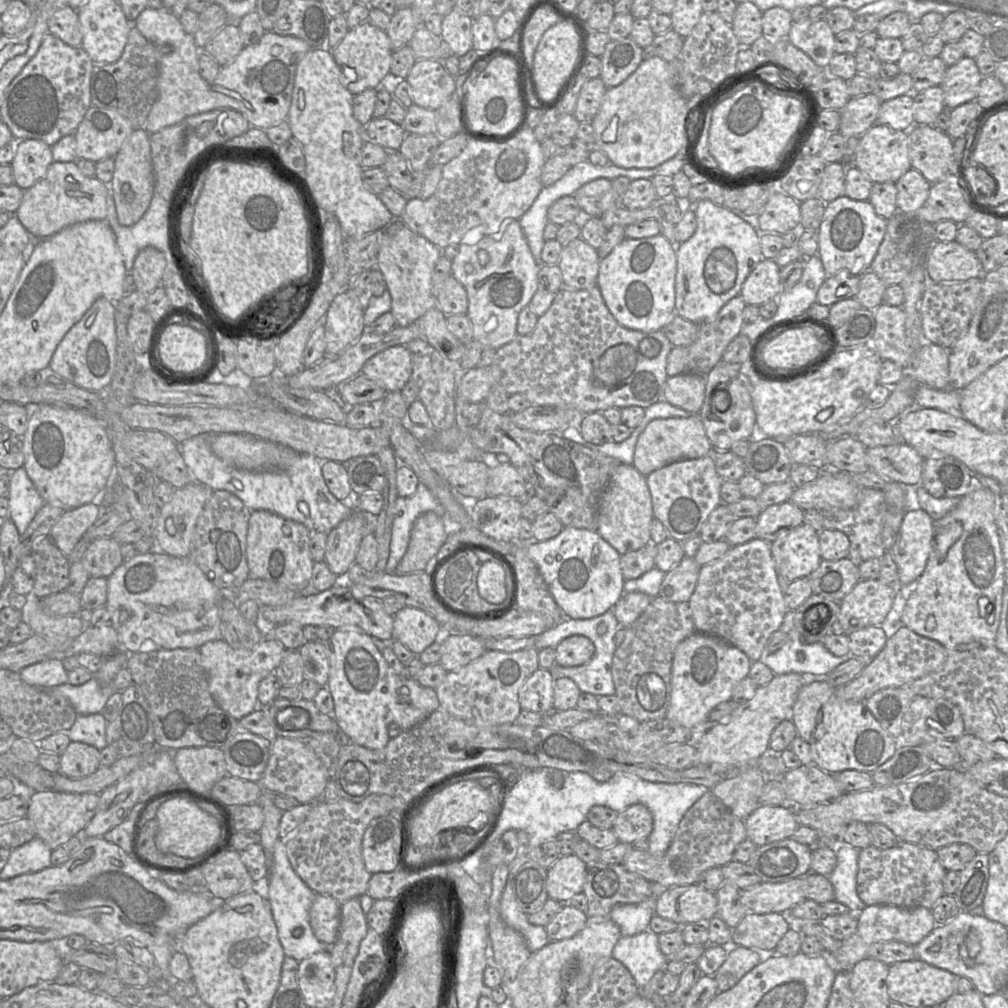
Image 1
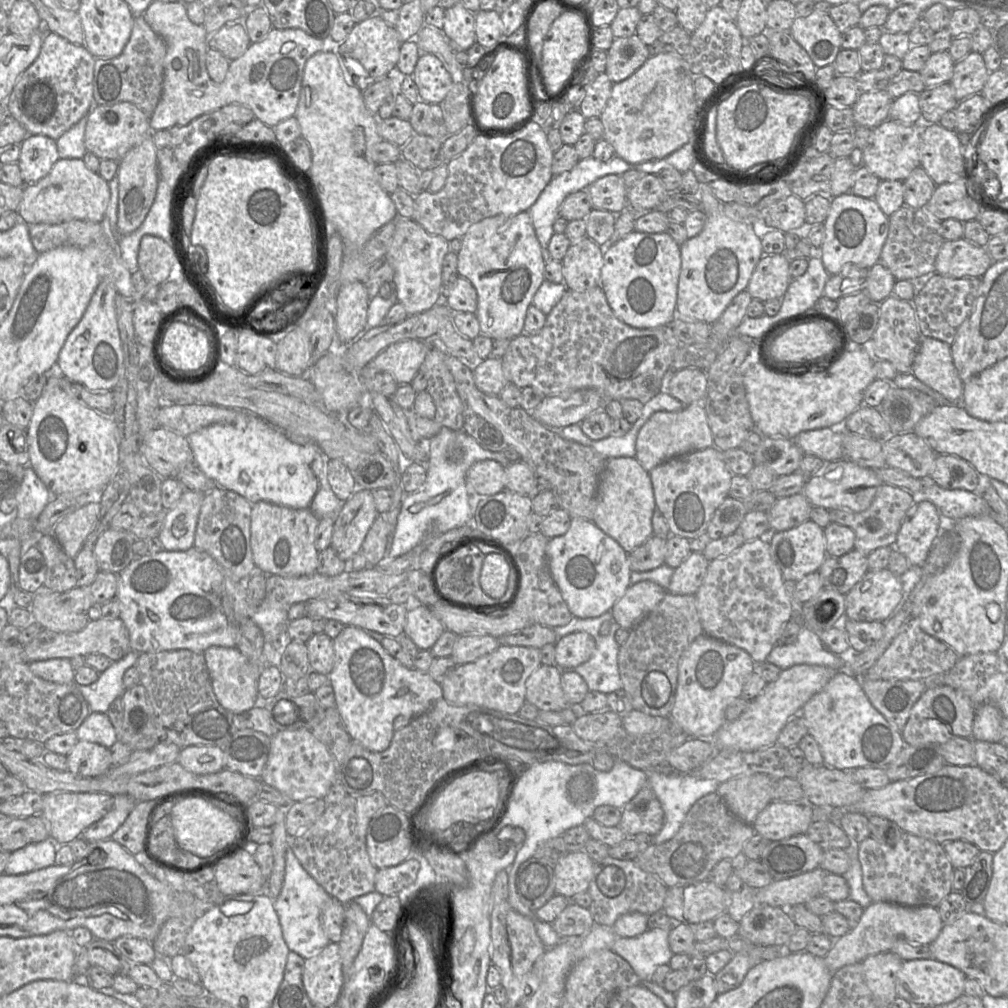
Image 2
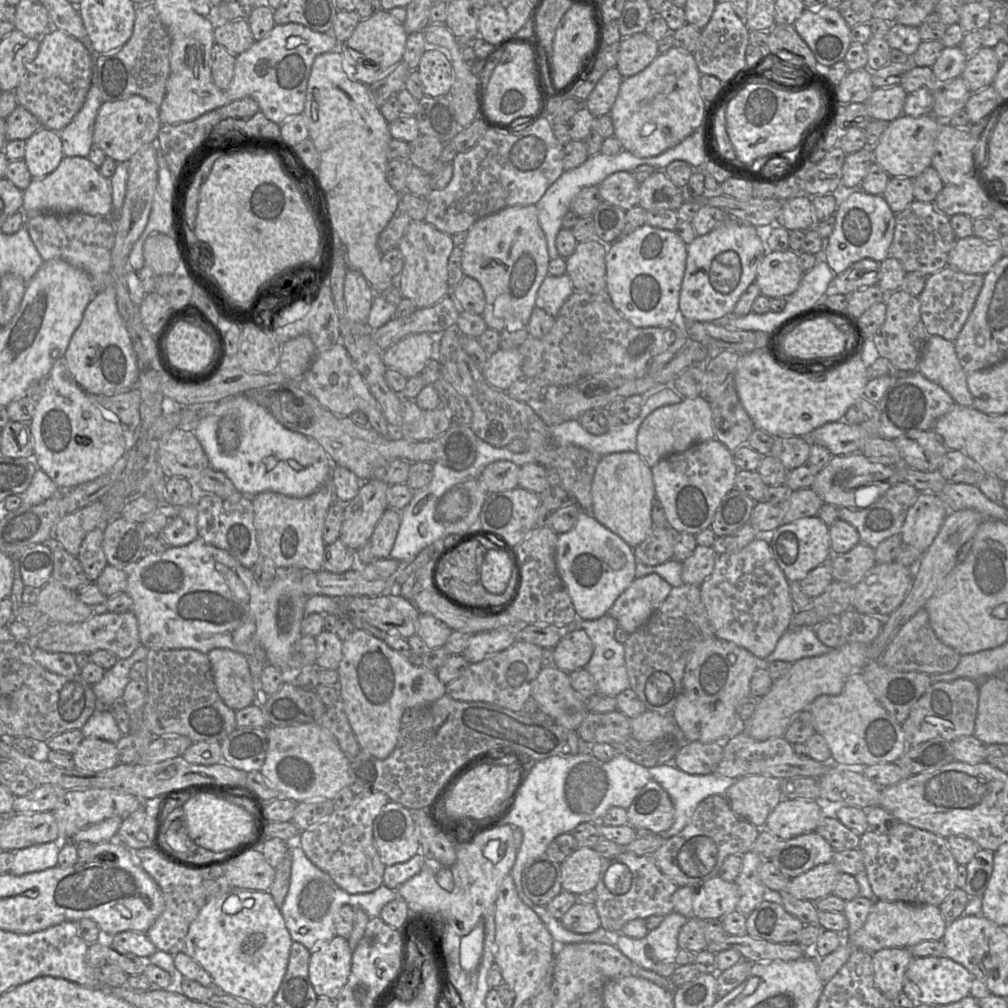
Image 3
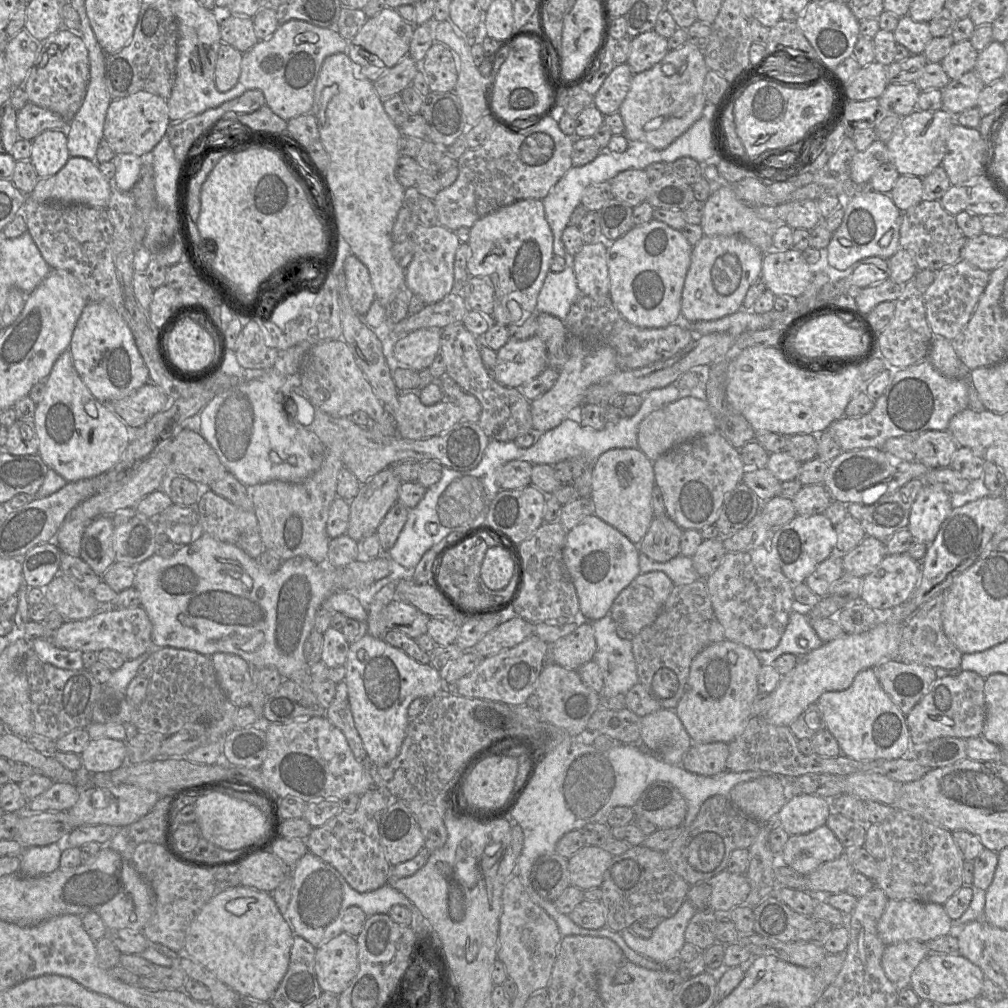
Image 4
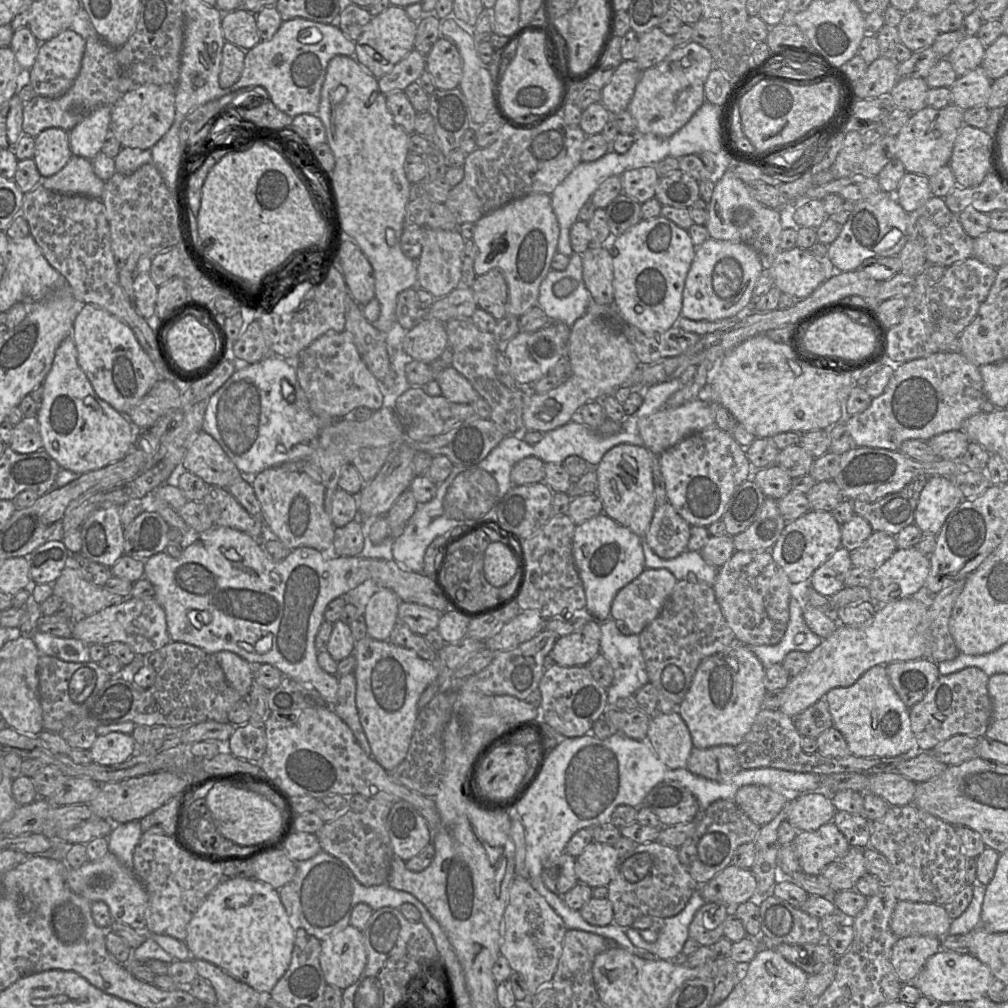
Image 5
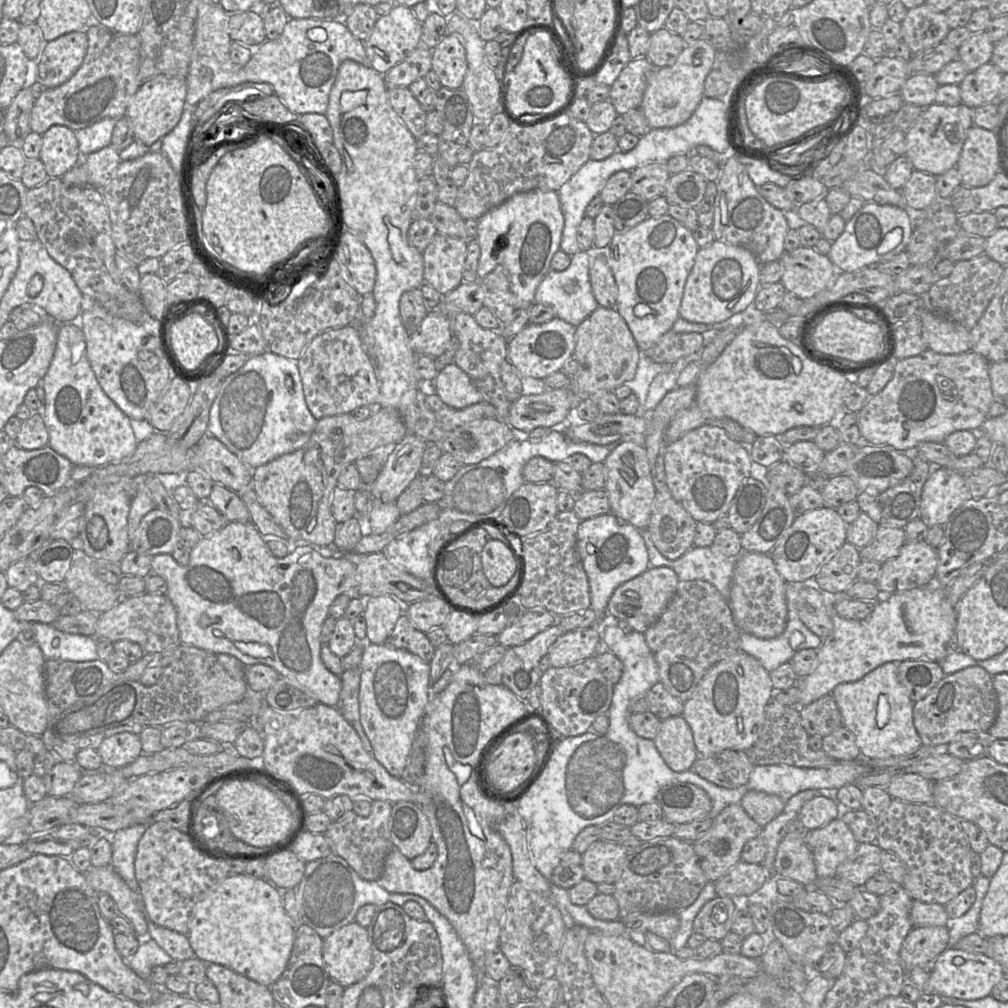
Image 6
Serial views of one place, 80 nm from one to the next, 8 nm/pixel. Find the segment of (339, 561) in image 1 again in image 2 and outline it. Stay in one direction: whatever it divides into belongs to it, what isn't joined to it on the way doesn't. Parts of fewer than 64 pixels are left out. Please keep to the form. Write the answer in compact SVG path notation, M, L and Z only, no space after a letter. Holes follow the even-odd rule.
M355 490L343 503L334 522L330 545L341 560L349 562L360 552L377 515L373 490Z

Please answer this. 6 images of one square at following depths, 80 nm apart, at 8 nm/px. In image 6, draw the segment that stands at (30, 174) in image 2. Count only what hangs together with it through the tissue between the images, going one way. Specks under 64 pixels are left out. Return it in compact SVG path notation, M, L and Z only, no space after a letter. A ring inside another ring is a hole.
M53 125L42 135L39 159L49 178L60 178L80 163L82 155L75 131L63 125Z

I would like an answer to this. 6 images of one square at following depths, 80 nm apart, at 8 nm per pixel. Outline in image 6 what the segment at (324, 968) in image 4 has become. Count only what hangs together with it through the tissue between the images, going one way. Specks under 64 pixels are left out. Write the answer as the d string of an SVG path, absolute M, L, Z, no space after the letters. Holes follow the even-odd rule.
M354 921L334 931L323 940L322 956L331 980L342 987L364 979L373 966L367 928Z

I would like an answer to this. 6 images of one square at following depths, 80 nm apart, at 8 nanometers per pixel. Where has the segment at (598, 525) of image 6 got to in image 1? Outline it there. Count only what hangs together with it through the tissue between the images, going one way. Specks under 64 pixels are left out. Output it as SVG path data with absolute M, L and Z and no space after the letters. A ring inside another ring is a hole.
M564 527L554 538L529 542L526 551L539 568L549 591L566 618L590 619L602 615L613 608L624 593L625 579L620 565L621 554L597 531Z

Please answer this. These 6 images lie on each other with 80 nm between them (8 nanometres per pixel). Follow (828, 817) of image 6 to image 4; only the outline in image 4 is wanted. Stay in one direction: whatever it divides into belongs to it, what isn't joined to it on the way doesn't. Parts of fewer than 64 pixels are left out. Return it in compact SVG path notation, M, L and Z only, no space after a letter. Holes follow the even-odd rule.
M809 794L791 797L779 813L774 823L782 827L790 836L807 834L826 825L831 814L830 800Z

